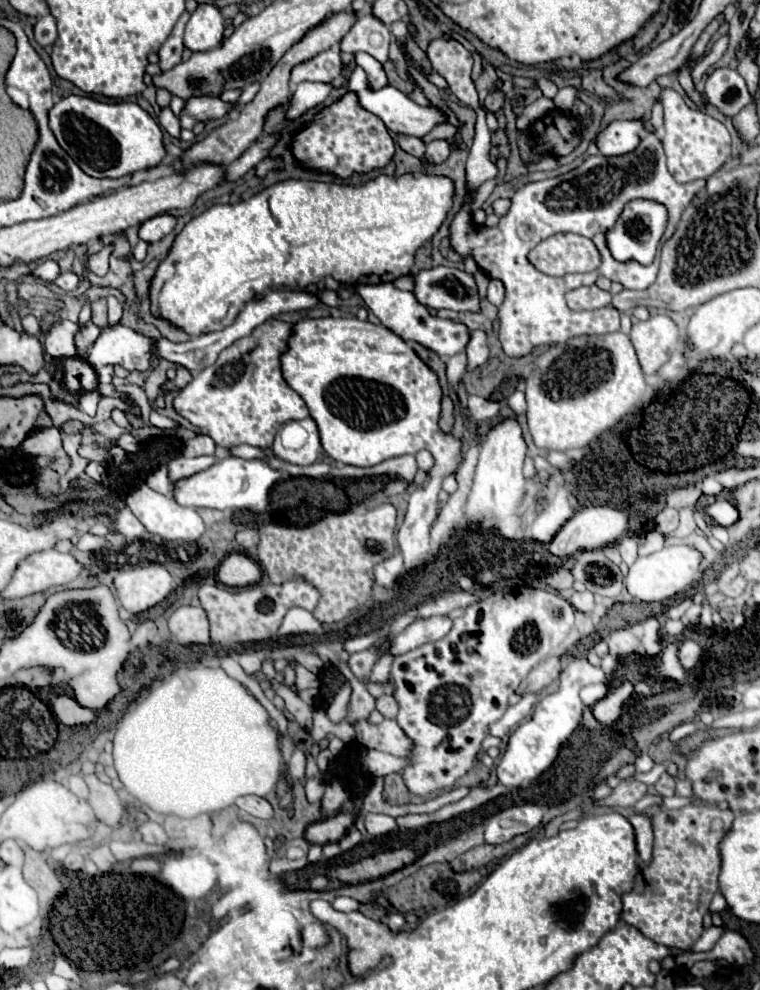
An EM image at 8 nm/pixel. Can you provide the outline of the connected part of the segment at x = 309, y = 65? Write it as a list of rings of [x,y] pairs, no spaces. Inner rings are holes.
[[[326,50],[320,52],[316,58],[302,62],[300,66],[294,66],[292,70],[292,84],[300,84],[304,80],[312,80],[312,82],[332,82],[334,78],[338,78],[344,70],[342,58],[338,50]]]

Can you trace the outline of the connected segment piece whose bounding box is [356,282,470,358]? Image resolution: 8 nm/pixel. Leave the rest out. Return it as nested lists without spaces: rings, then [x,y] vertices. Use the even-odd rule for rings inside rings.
[[[390,282],[376,284],[376,286],[358,286],[356,292],[362,296],[366,306],[378,316],[382,326],[390,328],[392,332],[402,336],[406,342],[420,342],[422,346],[434,350],[442,358],[464,352],[464,348],[470,340],[470,330],[468,330],[466,324],[432,316],[428,312],[428,308],[424,304],[420,304],[412,292],[398,290]]]

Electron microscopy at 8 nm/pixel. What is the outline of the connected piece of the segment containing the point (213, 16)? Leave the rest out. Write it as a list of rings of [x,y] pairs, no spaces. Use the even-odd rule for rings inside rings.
[[[198,4],[198,8],[192,12],[186,24],[184,44],[192,52],[206,52],[222,42],[222,32],[224,32],[222,12],[212,4]]]

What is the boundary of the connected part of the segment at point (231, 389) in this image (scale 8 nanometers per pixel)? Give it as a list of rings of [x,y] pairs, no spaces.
[[[276,318],[260,324],[250,336],[236,340],[220,352],[218,360],[204,368],[194,380],[182,388],[174,400],[174,408],[194,426],[206,430],[216,444],[228,448],[234,444],[272,446],[278,428],[288,420],[308,416],[306,402],[288,386],[282,376],[280,356],[288,350],[292,324]]]

